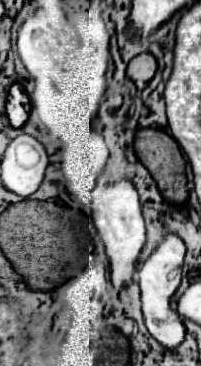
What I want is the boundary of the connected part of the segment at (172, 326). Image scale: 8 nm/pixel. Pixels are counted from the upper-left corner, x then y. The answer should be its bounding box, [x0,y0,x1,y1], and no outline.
[138,232,184,350]

